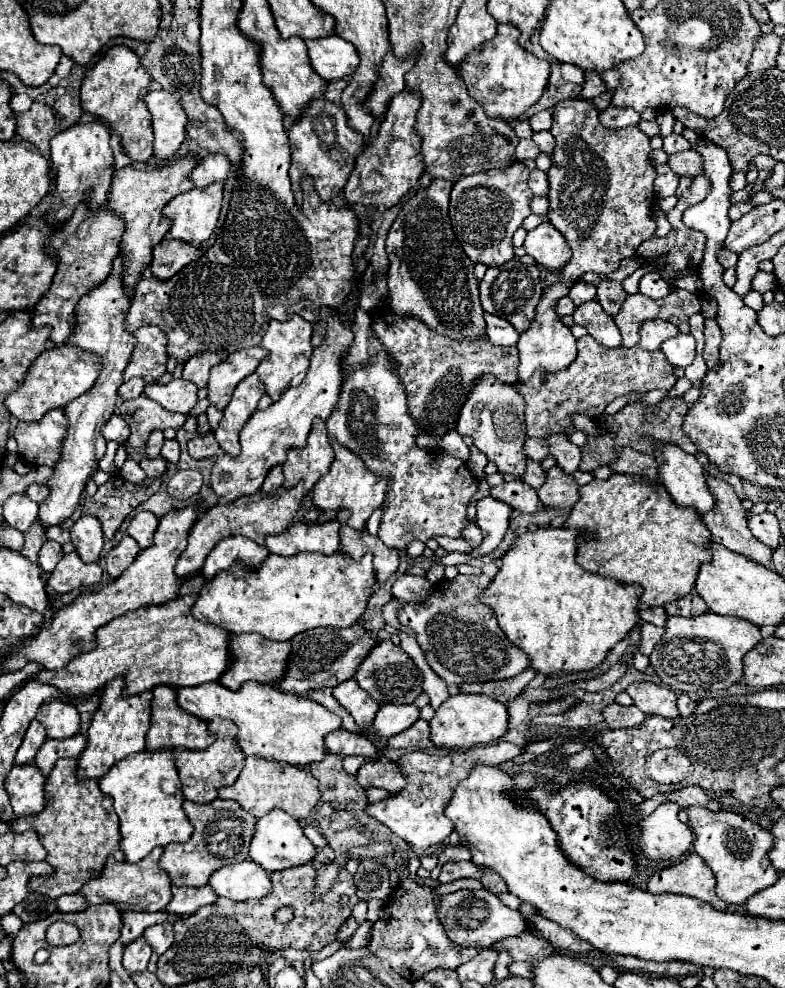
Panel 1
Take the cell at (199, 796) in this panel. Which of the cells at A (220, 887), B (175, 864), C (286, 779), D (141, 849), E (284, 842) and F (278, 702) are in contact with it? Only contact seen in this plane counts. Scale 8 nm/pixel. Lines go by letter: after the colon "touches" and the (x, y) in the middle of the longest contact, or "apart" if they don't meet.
A: apart
B: touches (200, 803)
C: touches (235, 779)
D: touches (177, 774)
E: apart
F: touches (236, 732)

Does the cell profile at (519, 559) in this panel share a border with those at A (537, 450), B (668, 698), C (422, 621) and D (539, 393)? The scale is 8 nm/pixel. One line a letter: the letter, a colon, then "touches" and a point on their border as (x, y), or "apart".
A: apart
B: apart
C: touches (499, 625)
D: apart

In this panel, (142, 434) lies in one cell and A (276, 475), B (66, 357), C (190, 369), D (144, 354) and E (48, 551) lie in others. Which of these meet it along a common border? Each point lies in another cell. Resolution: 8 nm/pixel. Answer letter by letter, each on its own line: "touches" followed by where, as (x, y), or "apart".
A: apart
B: apart
C: apart
D: apart
E: apart

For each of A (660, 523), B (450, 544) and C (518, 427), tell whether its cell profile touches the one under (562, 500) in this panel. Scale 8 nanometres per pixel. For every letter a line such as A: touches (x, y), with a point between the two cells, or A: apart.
A: touches (577, 499)
B: apart
C: apart

